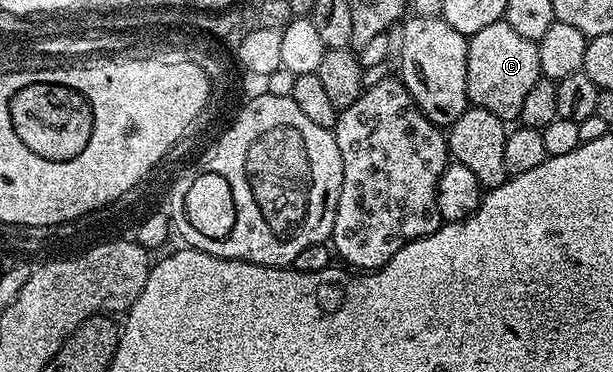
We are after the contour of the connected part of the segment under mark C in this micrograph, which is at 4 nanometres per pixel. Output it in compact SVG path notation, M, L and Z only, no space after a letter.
M504 19L496 20L491 26L483 26L483 30L468 37L468 41L467 94L470 105L491 110L491 114L500 120L516 121L531 86L542 79L537 41L523 38L523 34L515 34L515 30L511 30Z

